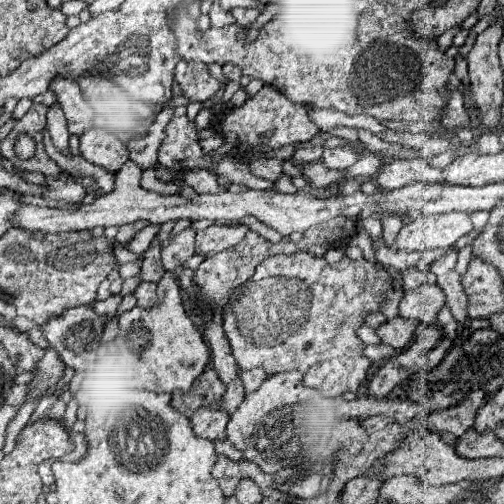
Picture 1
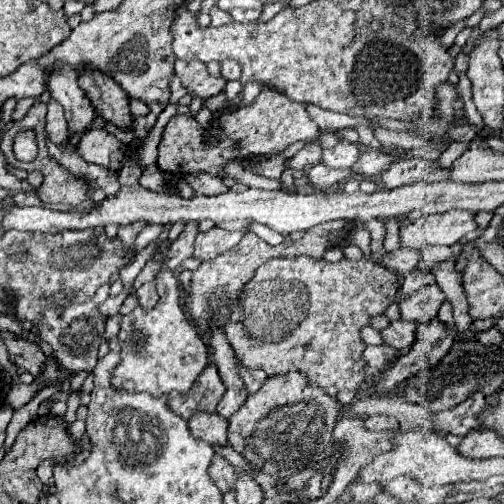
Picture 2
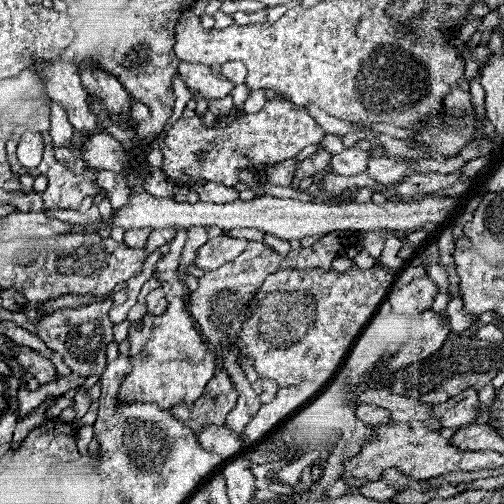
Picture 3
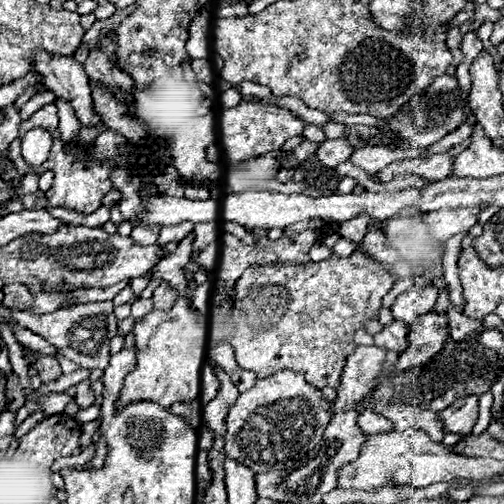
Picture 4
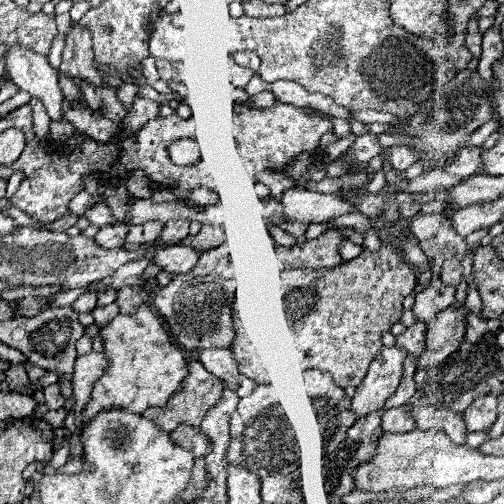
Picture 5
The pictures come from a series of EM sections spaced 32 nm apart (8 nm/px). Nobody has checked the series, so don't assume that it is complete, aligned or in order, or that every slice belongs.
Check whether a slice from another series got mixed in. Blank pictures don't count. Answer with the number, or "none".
none

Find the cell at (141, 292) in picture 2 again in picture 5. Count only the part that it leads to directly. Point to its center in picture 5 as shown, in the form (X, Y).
(130, 300)

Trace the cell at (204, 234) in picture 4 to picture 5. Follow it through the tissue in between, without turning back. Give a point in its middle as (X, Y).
(175, 231)

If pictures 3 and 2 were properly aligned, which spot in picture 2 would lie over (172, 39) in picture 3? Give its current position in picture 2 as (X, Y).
(168, 35)

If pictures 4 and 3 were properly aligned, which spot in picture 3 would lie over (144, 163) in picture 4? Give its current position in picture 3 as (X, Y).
(133, 166)

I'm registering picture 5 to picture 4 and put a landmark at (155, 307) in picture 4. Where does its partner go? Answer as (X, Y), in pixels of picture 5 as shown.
(118, 310)

